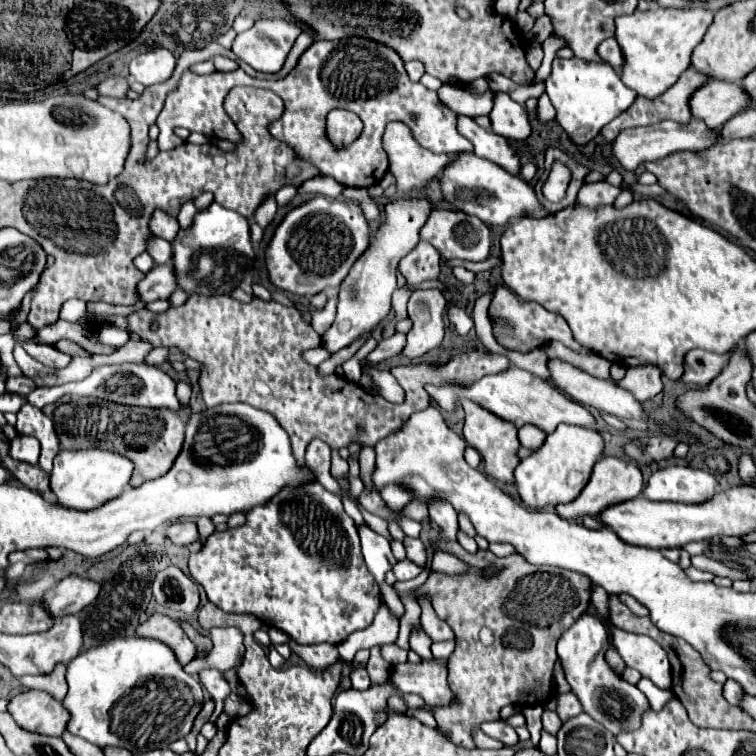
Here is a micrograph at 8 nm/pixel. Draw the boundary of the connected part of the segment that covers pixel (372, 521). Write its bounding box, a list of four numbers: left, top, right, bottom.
[348,493,393,541]

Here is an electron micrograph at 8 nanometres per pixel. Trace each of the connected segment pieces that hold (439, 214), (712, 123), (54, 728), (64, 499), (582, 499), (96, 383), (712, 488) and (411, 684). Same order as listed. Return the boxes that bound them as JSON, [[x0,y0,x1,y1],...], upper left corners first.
[[420,209,490,263],[688,79,748,129],[8,691,68,735],[50,449,132,511],[556,457,642,521],[26,363,180,413],[644,465,718,505],[392,659,454,707]]

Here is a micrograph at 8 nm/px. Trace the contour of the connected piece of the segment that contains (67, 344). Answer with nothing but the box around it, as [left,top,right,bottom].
[55,339,92,357]

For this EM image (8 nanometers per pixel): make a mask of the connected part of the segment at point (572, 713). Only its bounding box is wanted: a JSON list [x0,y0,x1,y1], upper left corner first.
[556,693,582,721]

